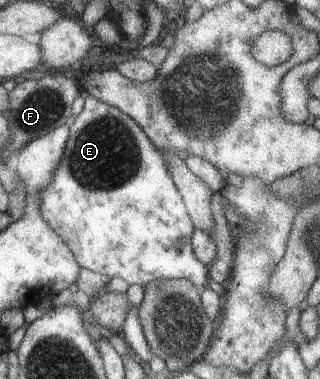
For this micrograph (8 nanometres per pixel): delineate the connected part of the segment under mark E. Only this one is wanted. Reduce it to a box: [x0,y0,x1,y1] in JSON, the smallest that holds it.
[38,95,210,288]

